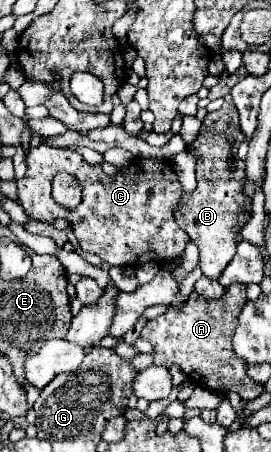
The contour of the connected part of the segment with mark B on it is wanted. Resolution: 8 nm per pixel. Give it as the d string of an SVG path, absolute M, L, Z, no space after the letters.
M223 104L217 112L209 112L201 124L201 132L195 142L187 148L197 158L197 186L189 200L181 200L175 208L175 222L189 234L199 248L199 268L209 280L217 280L231 258L239 242L239 212L251 210L251 200L243 196L245 162L235 160L239 144L245 134L239 128L239 114L235 104Z

